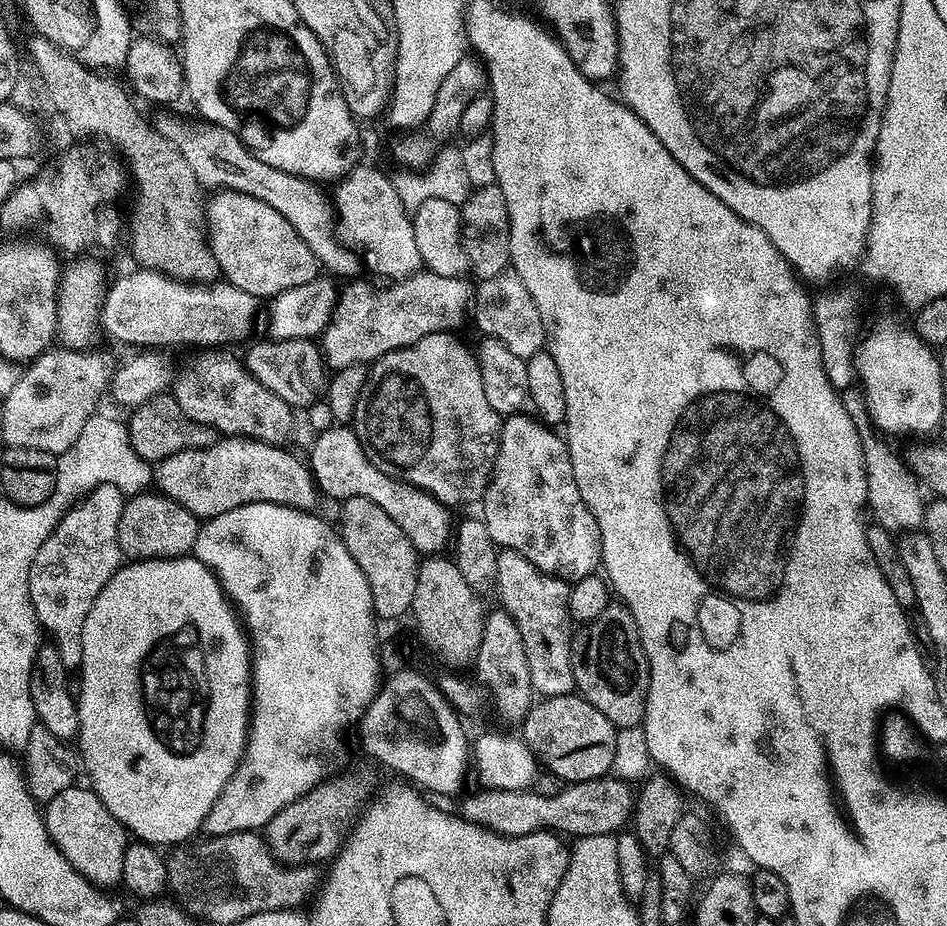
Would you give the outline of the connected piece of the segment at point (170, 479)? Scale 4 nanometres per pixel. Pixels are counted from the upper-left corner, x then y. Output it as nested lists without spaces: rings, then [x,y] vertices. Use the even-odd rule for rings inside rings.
[[[239,437],[217,439],[208,449],[184,449],[180,453],[157,463],[154,468],[154,484],[159,491],[174,498],[190,514],[197,518],[211,518],[226,514],[226,510],[241,508],[247,504],[277,504],[297,508],[299,512],[314,509],[318,489],[312,477],[311,467],[304,464],[289,449],[275,444],[263,444],[260,440],[246,440]]]

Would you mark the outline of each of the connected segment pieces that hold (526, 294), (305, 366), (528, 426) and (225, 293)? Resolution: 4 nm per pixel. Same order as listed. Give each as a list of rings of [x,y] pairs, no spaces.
[[[507,268],[494,278],[479,281],[476,287],[472,296],[472,315],[474,314],[481,335],[502,342],[515,355],[524,359],[532,357],[545,347],[547,336],[541,315],[534,306],[530,292],[523,285],[522,278],[519,278],[515,271]]]
[[[263,339],[249,346],[248,353],[242,356],[242,363],[252,377],[266,386],[266,390],[278,394],[278,398],[293,406],[307,406],[325,391],[326,362],[321,349],[317,345],[315,348],[311,339]]]
[[[510,416],[501,423],[498,454],[483,504],[482,519],[497,549],[514,550],[530,558],[538,570],[569,582],[591,576],[601,567],[598,522],[578,494],[565,437],[539,419]]]
[[[155,270],[135,271],[107,285],[98,315],[99,327],[124,344],[140,344],[136,346],[148,350],[169,350],[175,344],[222,344],[230,336],[242,333],[256,312],[257,297],[246,294],[246,290],[238,290],[233,284],[185,282]]]

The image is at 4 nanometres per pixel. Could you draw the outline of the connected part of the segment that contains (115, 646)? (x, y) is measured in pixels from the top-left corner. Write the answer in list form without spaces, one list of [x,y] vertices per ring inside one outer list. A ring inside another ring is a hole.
[[[192,554],[179,556],[173,560],[134,560],[125,563],[110,578],[110,582],[102,586],[102,594],[94,598],[94,606],[90,606],[90,614],[86,614],[86,622],[82,622],[82,662],[78,669],[78,679],[81,682],[81,692],[78,695],[80,706],[78,745],[80,744],[80,752],[84,755],[82,768],[83,771],[84,768],[88,771],[88,776],[92,779],[90,787],[96,797],[137,841],[153,846],[180,844],[183,840],[190,839],[196,831],[199,833],[203,829],[206,814],[210,814],[214,802],[218,802],[224,788],[231,783],[232,776],[240,768],[246,756],[250,733],[250,709],[254,704],[252,665],[254,652],[245,629],[240,629],[240,626],[242,627],[241,617],[220,585],[220,581]],[[167,640],[172,640],[176,648],[160,649]],[[160,659],[184,660],[188,669],[185,672],[176,672],[173,676],[168,672],[155,676],[152,673],[152,660]]]

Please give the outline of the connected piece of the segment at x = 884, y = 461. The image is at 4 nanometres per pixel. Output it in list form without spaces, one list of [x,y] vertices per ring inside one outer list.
[[[852,385],[841,389],[839,398],[846,409],[846,414],[854,422],[863,446],[864,469],[867,472],[867,507],[875,523],[880,524],[893,534],[906,534],[917,531],[924,522],[925,501],[913,476],[904,468],[897,456],[880,440],[869,418],[869,410],[865,406],[863,391]]]

